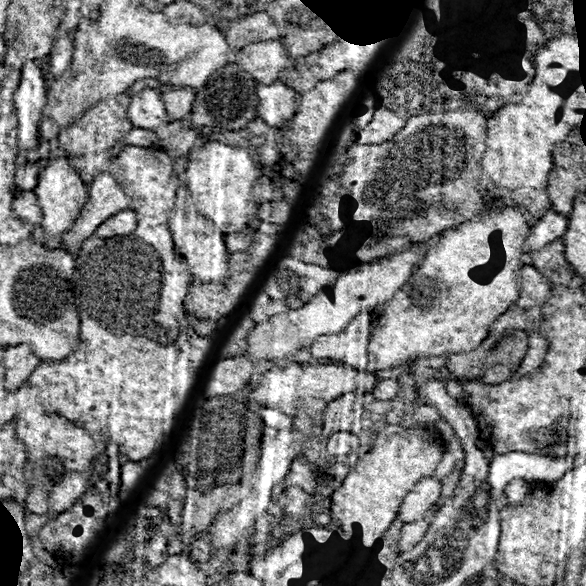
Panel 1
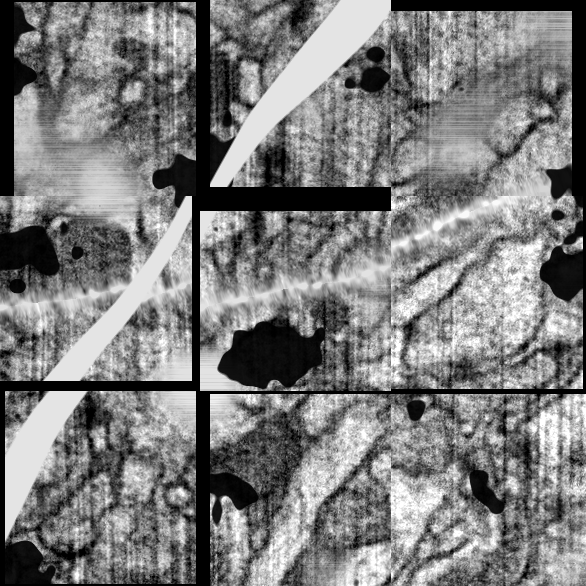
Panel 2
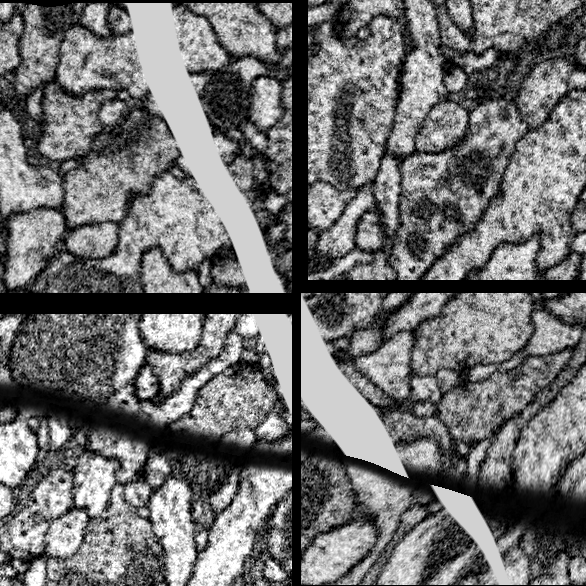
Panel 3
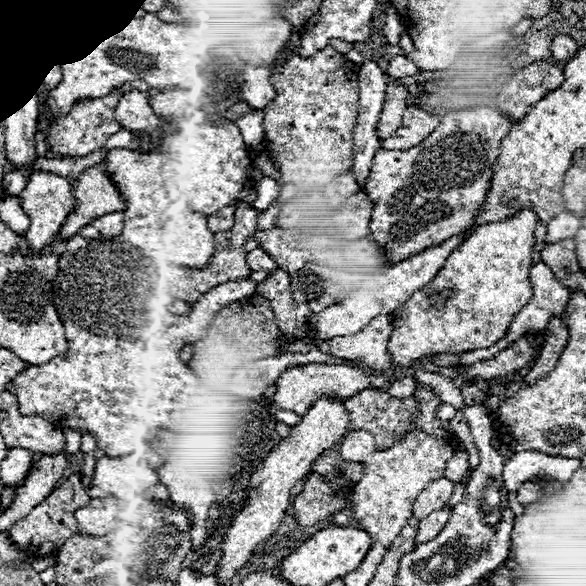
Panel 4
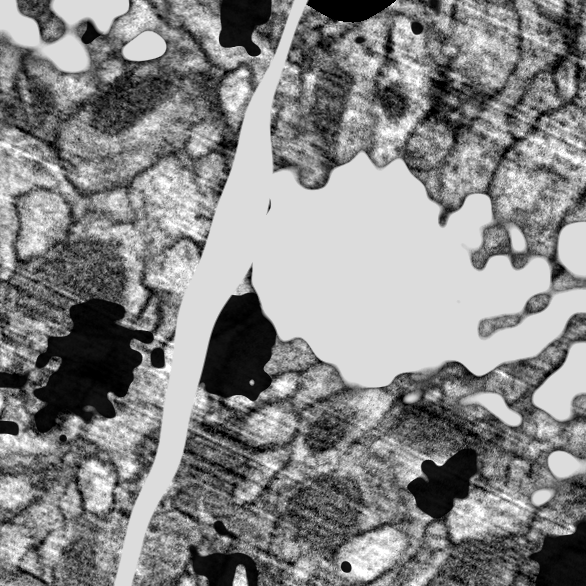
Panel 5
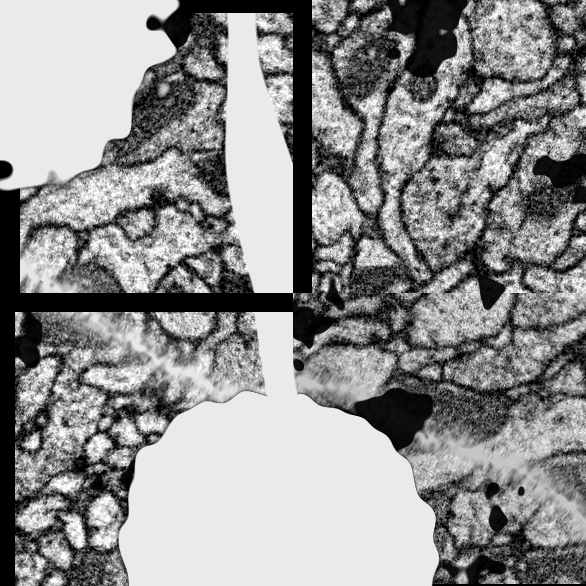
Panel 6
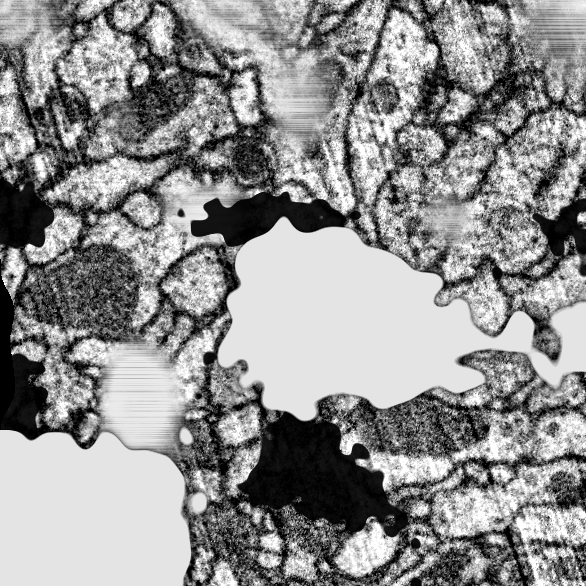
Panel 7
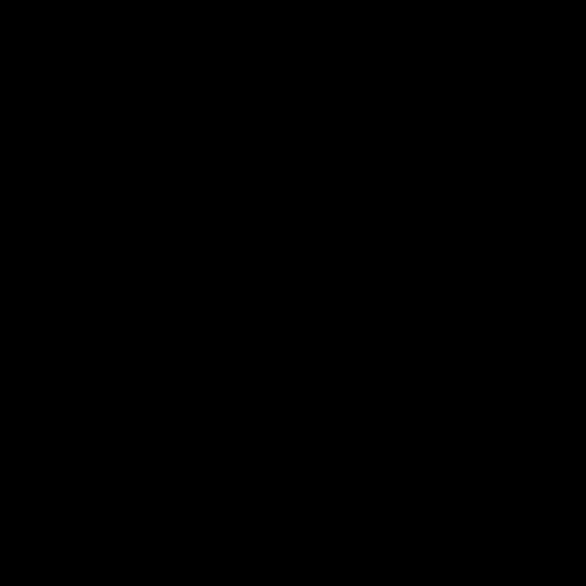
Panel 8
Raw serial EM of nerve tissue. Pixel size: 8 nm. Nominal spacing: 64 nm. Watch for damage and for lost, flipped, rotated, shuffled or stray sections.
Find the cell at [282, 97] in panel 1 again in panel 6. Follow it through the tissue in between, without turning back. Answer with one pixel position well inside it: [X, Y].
[278, 101]

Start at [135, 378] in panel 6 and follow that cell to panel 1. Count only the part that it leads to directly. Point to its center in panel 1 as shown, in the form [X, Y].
[8, 295]

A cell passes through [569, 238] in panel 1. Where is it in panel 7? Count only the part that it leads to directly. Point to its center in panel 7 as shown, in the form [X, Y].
[583, 281]

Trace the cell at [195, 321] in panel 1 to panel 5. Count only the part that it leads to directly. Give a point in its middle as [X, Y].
[146, 325]

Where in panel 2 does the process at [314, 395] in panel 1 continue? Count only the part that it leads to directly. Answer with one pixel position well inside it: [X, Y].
[330, 400]

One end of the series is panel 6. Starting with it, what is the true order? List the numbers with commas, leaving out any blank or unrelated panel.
6, 7, 5, 3, 2, 4, 1

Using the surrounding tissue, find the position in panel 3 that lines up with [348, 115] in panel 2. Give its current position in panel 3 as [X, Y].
[356, 99]

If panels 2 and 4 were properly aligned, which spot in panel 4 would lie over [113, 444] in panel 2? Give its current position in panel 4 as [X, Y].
[86, 448]

